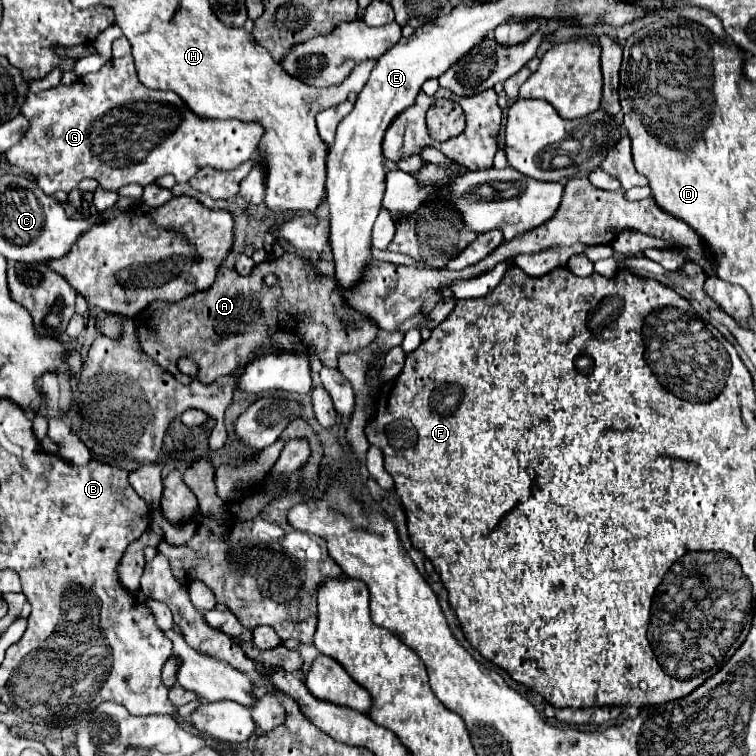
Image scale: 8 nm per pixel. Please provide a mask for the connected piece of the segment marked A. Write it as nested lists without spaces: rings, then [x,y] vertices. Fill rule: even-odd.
[[[285,254],[277,260],[263,262],[263,264],[255,266],[249,276],[241,276],[233,268],[221,266],[213,286],[207,292],[191,294],[191,296],[183,298],[181,302],[169,302],[169,304],[167,302],[153,302],[153,304],[149,304],[147,310],[139,312],[133,318],[135,328],[137,328],[137,338],[139,338],[143,352],[151,360],[155,360],[159,366],[163,366],[167,372],[171,372],[175,376],[175,380],[179,380],[181,384],[189,384],[191,376],[179,372],[177,360],[181,356],[189,356],[199,364],[197,378],[203,384],[211,384],[221,376],[237,374],[239,366],[241,368],[247,366],[251,360],[255,360],[257,356],[261,356],[265,352],[307,354],[313,350],[319,356],[319,360],[323,362],[323,366],[337,368],[337,358],[341,354],[349,354],[353,350],[371,346],[377,338],[377,332],[379,332],[375,322],[371,322],[371,318],[361,314],[359,310],[351,308],[351,304],[347,304],[343,300],[343,296],[337,288],[325,288],[319,282],[313,282],[313,284],[317,284],[317,288],[313,286],[313,290],[311,290],[311,280],[303,278],[297,282],[293,260],[295,260],[293,254]],[[267,274],[279,276],[279,282],[275,288],[265,286],[263,278]]]

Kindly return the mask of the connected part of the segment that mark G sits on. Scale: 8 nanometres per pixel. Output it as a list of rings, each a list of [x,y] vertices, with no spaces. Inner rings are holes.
[[[131,56],[111,58],[99,70],[99,74],[87,74],[71,84],[61,84],[39,94],[29,94],[21,114],[29,120],[29,128],[23,138],[11,146],[9,152],[5,152],[5,156],[11,166],[29,172],[39,188],[47,194],[55,194],[59,190],[71,192],[83,178],[93,178],[105,190],[113,192],[125,184],[153,184],[159,176],[165,174],[173,174],[177,182],[189,182],[189,178],[205,166],[233,170],[245,160],[251,160],[255,146],[263,136],[263,128],[255,122],[199,120],[175,92],[161,92],[143,86],[137,80]]]

